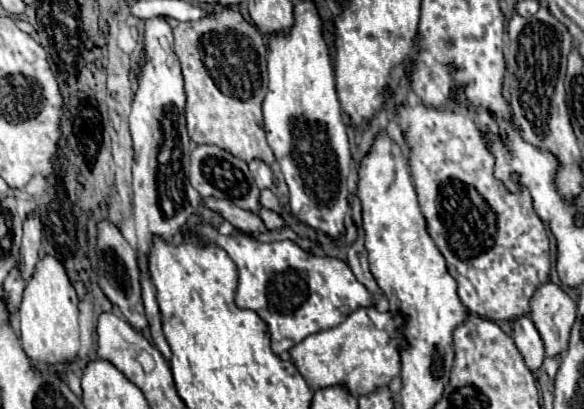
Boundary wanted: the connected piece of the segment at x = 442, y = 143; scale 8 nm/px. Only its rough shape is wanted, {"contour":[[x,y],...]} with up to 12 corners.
{"contour":[[465,109],[397,111],[461,303],[531,311],[549,235]]}

